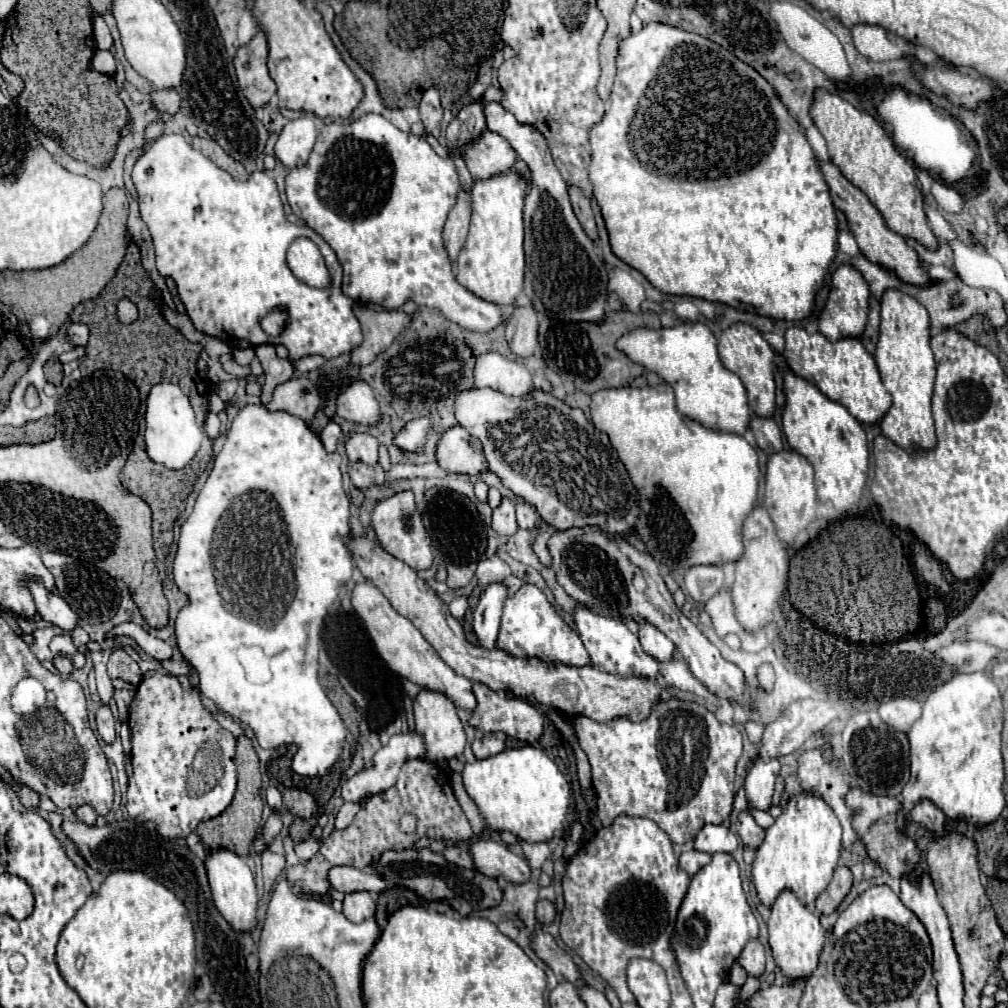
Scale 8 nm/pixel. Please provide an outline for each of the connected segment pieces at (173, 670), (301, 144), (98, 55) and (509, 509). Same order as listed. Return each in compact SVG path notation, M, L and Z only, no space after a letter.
M182 658L182 660L166 660L166 662L162 662L162 666L164 666L164 670L166 672L170 672L170 674L174 674L174 676L180 676L180 674L190 674L190 670L192 670L192 666Z
M300 116L284 126L274 146L274 154L286 168L304 166L308 162L316 138L318 132L314 120L310 116Z
M96 50L90 64L92 64L92 70L98 70L98 72L106 72L106 74L114 74L116 72L114 56L108 50Z
M504 496L502 502L500 502L500 506L494 508L494 512L492 512L492 528L498 534L502 534L502 536L514 534L518 530L516 516L514 516L514 506L516 506L516 500Z

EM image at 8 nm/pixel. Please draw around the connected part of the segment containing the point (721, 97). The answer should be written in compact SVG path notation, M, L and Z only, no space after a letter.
M652 22L646 24L638 34L630 34L626 40L620 42L614 96L620 94L620 88L624 88L626 104L612 114L604 114L604 118L590 130L590 182L594 186L594 198L600 206L610 236L612 252L622 262L642 272L646 280L664 294L704 298L776 320L802 320L804 316L808 316L814 306L814 294L820 288L830 262L834 260L834 246L838 234L836 214L834 204L830 200L828 184L824 182L824 176L816 164L814 150L810 148L800 124L778 100L772 86L754 68L738 60L732 52L702 38L700 34Z

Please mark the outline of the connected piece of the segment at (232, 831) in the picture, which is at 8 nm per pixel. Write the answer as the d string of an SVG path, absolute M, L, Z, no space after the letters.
M240 736L238 738L238 748L236 748L236 766L238 766L238 790L234 794L232 804L222 812L218 818L206 820L198 826L196 834L200 836L200 842L204 850L220 850L226 848L238 856L248 856L254 838L262 830L262 798L258 796L260 792L260 772L258 772L258 756L252 748L250 738Z

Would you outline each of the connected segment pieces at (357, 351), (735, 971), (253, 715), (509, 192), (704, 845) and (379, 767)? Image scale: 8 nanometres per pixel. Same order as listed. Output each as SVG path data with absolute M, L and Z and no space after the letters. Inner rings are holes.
M364 304L354 306L364 332L364 342L352 350L352 364L370 364L386 350L392 340L408 326L410 316L398 310L372 310Z
M736 962L736 964L730 968L730 982L732 982L734 986L742 986L742 984L746 982L746 978L748 978L748 974L746 974L744 968Z
M244 406L240 408L238 416L234 418L230 432L226 436L226 444L222 452L214 460L214 468L202 488L202 492L196 498L194 510L188 516L188 520L180 528L178 538L178 552L174 558L174 582L188 596L188 604L178 612L176 618L176 640L182 656L196 668L200 678L200 694L206 696L216 704L216 708L236 720L240 720L244 726L248 726L258 744L262 748L272 748L278 744L296 744L302 760L302 770L306 766L306 772L302 776L324 776L330 772L330 768L336 764L336 760L342 754L344 740L346 740L346 726L334 708L334 704L328 700L322 684L318 682L318 664L308 662L306 658L306 644L308 644L308 624L314 616L326 616L330 606L330 570L338 570L342 574L342 582L348 582L352 576L352 556L346 550L344 542L350 536L350 502L342 488L342 476L340 476L340 456L338 454L326 454L322 442L318 436L296 416L286 412L268 412L264 406ZM258 530L262 530L262 556L260 556L260 540Z
M512 170L490 176L488 180L476 180L472 186L472 220L470 220L468 238L456 260L456 278L470 292L494 304L514 304L516 296L522 292L524 286L526 262L524 248L522 248L524 242L522 210L524 210L526 186L528 186L526 178L522 178L518 172Z
M706 824L694 838L694 848L700 852L726 852L732 854L738 848L738 838L724 824Z
M406 732L406 734L392 736L390 742L374 754L374 764L370 768L364 768L360 774L352 776L350 780L346 780L342 784L342 798L344 798L344 802L360 802L364 796L372 796L372 794L380 794L384 790L388 790L390 786L394 786L394 782L398 778L398 772L400 772L400 766L406 760L410 760L410 758L424 758L424 756L426 756L426 742L424 742L422 734Z

